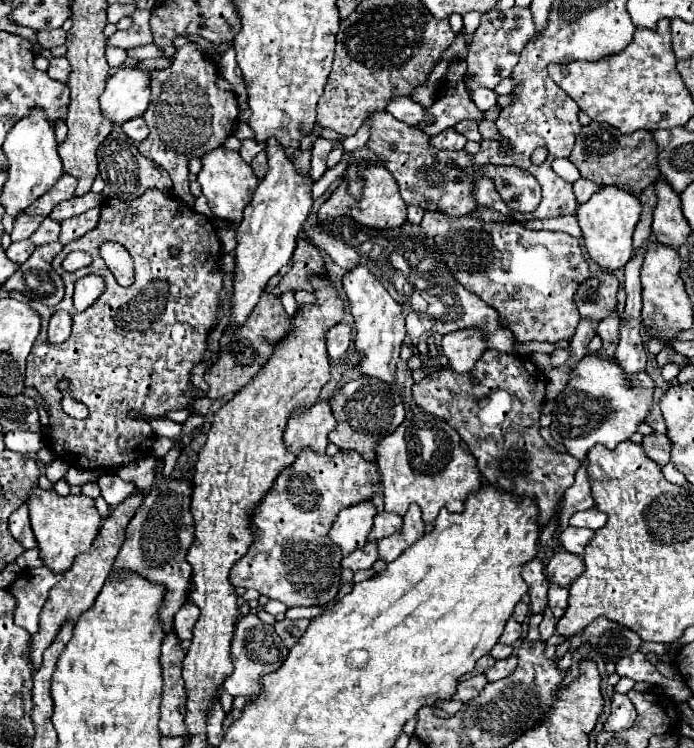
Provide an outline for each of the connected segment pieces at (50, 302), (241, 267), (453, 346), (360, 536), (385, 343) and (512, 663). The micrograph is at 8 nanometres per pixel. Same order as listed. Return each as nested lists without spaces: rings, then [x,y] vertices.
[[[51,242],[37,246],[31,258],[21,264],[21,268],[3,284],[3,290],[19,290],[29,300],[41,302],[45,306],[55,306],[63,300],[65,286],[59,276],[55,276],[51,262],[63,250],[61,242]]]
[[[277,140],[267,144],[269,170],[253,192],[251,202],[243,212],[243,220],[235,226],[237,248],[235,248],[235,278],[233,278],[233,296],[231,296],[231,318],[227,328],[239,328],[247,322],[253,312],[259,296],[263,294],[269,278],[277,274],[283,266],[289,264],[301,228],[311,212],[311,188],[313,180],[307,174],[297,174],[293,162],[285,158],[283,148]]]
[[[463,328],[443,336],[441,352],[455,372],[469,372],[487,350],[487,342],[481,334],[479,328]]]
[[[371,500],[353,504],[337,514],[337,520],[329,532],[329,538],[343,550],[343,556],[365,546],[375,514],[377,514],[377,508]]]
[[[361,264],[345,272],[343,290],[351,306],[351,314],[355,318],[355,330],[357,330],[355,348],[361,352],[363,358],[359,364],[361,372],[391,384],[395,380],[395,364],[399,360],[401,342],[405,340],[405,316],[401,306],[391,298],[391,294],[377,280],[377,276],[367,266]]]
[[[509,656],[509,658],[499,660],[495,666],[491,666],[491,668],[485,672],[485,676],[487,676],[489,682],[495,682],[495,680],[501,680],[501,678],[509,676],[509,674],[515,670],[515,666],[517,666],[517,658],[515,658],[515,656]]]

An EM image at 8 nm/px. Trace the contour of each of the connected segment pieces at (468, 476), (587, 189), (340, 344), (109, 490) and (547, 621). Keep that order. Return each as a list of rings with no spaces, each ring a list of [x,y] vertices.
[[[409,410],[401,426],[377,442],[375,454],[385,494],[385,510],[399,516],[403,516],[413,502],[419,504],[425,522],[433,522],[441,508],[461,512],[467,494],[475,492],[481,484],[475,458],[461,436],[445,420],[423,410]]]
[[[581,178],[581,180],[577,180],[577,182],[573,184],[573,190],[575,190],[577,202],[579,202],[579,204],[583,204],[583,202],[587,202],[595,192],[599,192],[599,190],[601,190],[601,186],[597,186],[597,184],[593,184],[593,182],[589,182],[589,180]]]
[[[339,322],[327,332],[327,352],[331,360],[341,360],[347,354],[351,346],[351,334],[353,334],[353,328],[345,322]]]
[[[103,474],[97,482],[99,482],[99,488],[101,488],[101,496],[111,506],[121,504],[135,490],[133,484],[121,480],[117,474]]]
[[[545,610],[543,612],[543,622],[541,622],[541,640],[543,642],[547,642],[555,634],[555,624],[557,624],[557,620],[551,616],[549,610]]]

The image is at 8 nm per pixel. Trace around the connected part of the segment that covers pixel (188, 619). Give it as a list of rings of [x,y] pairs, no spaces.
[[[185,602],[173,618],[173,632],[179,640],[191,640],[191,630],[199,618],[199,608],[191,602]]]

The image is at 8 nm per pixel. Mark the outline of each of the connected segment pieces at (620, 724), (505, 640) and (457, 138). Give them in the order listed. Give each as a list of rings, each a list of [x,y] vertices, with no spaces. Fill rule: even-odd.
[[[615,692],[613,700],[611,700],[611,716],[605,722],[605,730],[621,732],[625,728],[631,728],[635,716],[637,716],[637,712],[635,712],[633,702],[625,694]]]
[[[509,618],[507,620],[507,626],[505,626],[505,632],[501,634],[499,642],[501,644],[513,644],[519,636],[521,636],[521,624],[515,618]]]
[[[447,128],[445,132],[441,132],[429,140],[429,146],[435,150],[461,150],[465,144],[467,144],[465,136],[457,134],[455,128]]]

